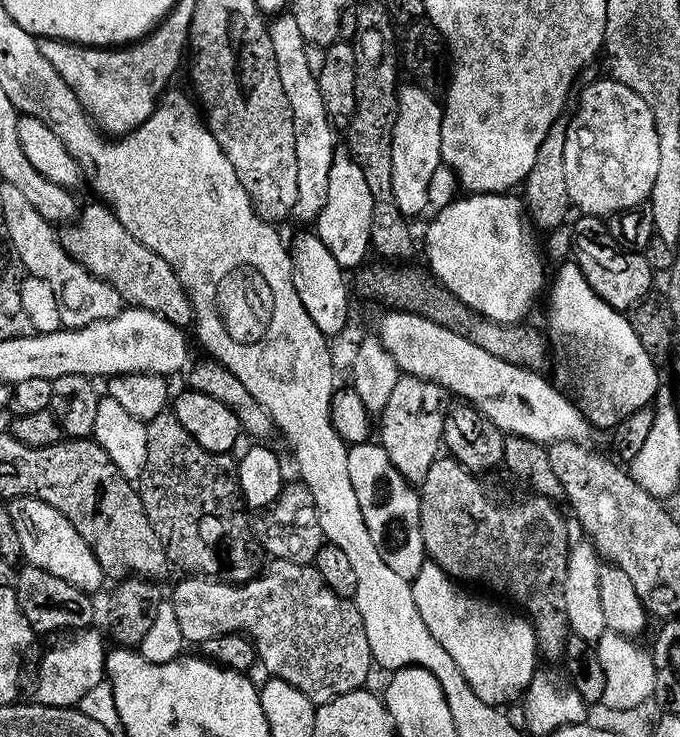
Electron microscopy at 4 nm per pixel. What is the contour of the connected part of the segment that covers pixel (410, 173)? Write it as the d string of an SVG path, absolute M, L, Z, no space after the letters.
M408 82L400 88L400 109L398 122L394 130L394 198L398 202L398 210L403 216L423 217L426 213L426 202L430 200L430 181L434 179L434 170L442 166L442 122L444 109L441 101L433 93L420 87L415 82Z

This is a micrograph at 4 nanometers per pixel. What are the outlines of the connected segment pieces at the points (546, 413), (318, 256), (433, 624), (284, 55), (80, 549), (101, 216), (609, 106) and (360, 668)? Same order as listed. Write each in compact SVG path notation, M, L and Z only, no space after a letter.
M388 310L383 314L385 316L380 320L378 339L381 344L386 346L386 350L392 355L403 375L413 376L419 380L428 380L432 384L442 386L445 392L453 397L461 396L464 399L461 401L465 405L475 408L508 436L521 436L545 446L551 446L558 442L584 446L587 445L587 440L594 435L592 425L581 414L575 403L565 393L564 397L559 392L561 389L551 379L549 379L550 381L543 380L545 377L541 373L532 372L528 368L519 368L510 362L502 362L502 358L494 358L494 354L486 354L486 350L478 350L478 346L474 346L474 342L466 342L466 338L438 326L438 322L430 322L426 318L415 316L409 312Z
M312 230L300 231L304 232L298 233L288 244L294 288L318 330L322 330L324 336L331 338L342 332L352 317L348 294L350 286L349 283L347 286L345 278L347 275L345 269L335 261L334 254L322 242L319 233Z
M426 562L418 578L412 581L414 602L418 602L422 622L430 626L430 634L438 638L442 650L454 658L458 670L466 674L466 682L470 682L482 702L505 706L511 700L519 701L538 671L535 627L529 617L507 612L500 604L479 600L464 588L467 587L457 583L439 566Z
M280 14L271 21L274 54L278 58L278 74L282 74L282 87L294 114L296 145L298 146L298 202L294 213L301 225L308 226L319 220L326 206L326 194L330 194L330 166L338 154L334 121L328 115L326 102L322 102L322 90L318 74L310 70L309 44L298 30L298 22L290 14Z
M13 500L8 504L10 518L14 518L14 530L18 530L18 539L22 542L23 559L31 567L46 570L46 574L54 574L54 578L62 578L62 582L70 582L78 590L96 594L106 577L94 550L74 530L72 523L54 506L41 500Z
M95 202L88 209L81 211L78 222L73 222L59 233L60 242L66 254L74 258L94 278L114 286L118 294L122 294L125 305L142 310L157 312L166 317L170 323L188 330L193 327L196 312L188 297L188 291L182 286L178 274L166 262L166 258L158 258L150 246L142 246L122 222L112 213L112 209L103 203Z
M598 78L583 89L580 96L580 113L571 117L566 138L566 186L573 205L585 216L607 218L615 212L630 210L652 199L654 182L662 159L662 146L658 142L658 126L654 114L641 96L621 80Z
M279 558L273 559L271 562L273 564L269 563L255 580L245 584L229 584L223 580L199 574L193 575L191 578L184 578L184 581L177 586L176 593L170 596L170 602L174 606L174 614L178 614L178 626L182 626L185 645L202 646L219 636L243 633L255 644L259 663L262 666L264 663L264 668L268 671L267 675L282 682L290 682L290 686L294 686L294 690L302 690L302 694L306 694L306 698L310 698L312 704L317 706L329 704L346 694L361 691L367 685L364 683L367 682L372 668L374 669L374 661L370 650L370 638L366 638L366 626L362 622L362 614L358 614L358 606L353 601L343 600L338 594L334 594L334 590L330 590L330 586L326 586L326 582L322 582L322 574L318 574L318 570L312 564L295 564L293 560Z

